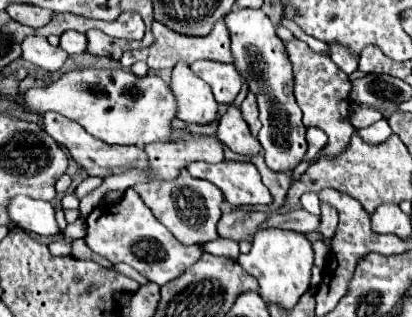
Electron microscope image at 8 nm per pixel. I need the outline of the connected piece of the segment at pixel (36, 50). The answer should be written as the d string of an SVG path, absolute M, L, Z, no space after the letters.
M33 36L27 42L27 50L25 50L25 40L23 40L23 56L29 62L35 62L37 66L41 66L47 72L57 72L61 70L61 66L67 60L67 52L63 52L59 46L51 46L45 38L41 36Z

